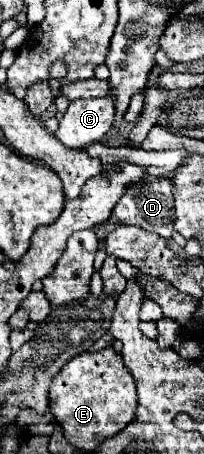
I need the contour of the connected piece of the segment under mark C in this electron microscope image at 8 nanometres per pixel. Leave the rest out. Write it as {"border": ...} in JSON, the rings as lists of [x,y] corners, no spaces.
{"border":[[[104,95],[98,99],[76,99],[66,109],[56,139],[66,147],[88,147],[94,141],[100,141],[114,123],[114,99]]]}

